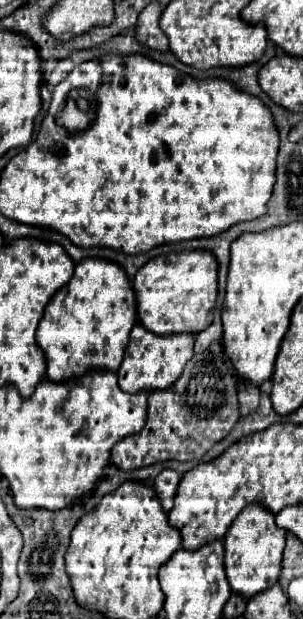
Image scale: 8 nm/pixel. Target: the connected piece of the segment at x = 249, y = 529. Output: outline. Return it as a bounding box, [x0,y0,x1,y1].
[223,503,285,599]

